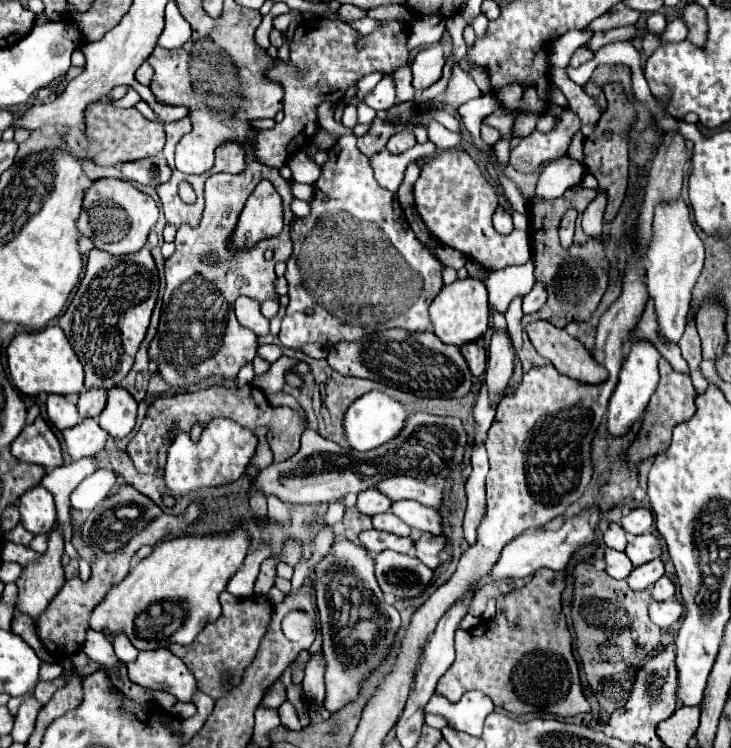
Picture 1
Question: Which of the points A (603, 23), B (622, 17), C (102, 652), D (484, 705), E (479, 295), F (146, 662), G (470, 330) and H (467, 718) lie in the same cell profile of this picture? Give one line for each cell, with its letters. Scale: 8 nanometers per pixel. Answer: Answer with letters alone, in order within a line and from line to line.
A B
C
D H
E G
F

